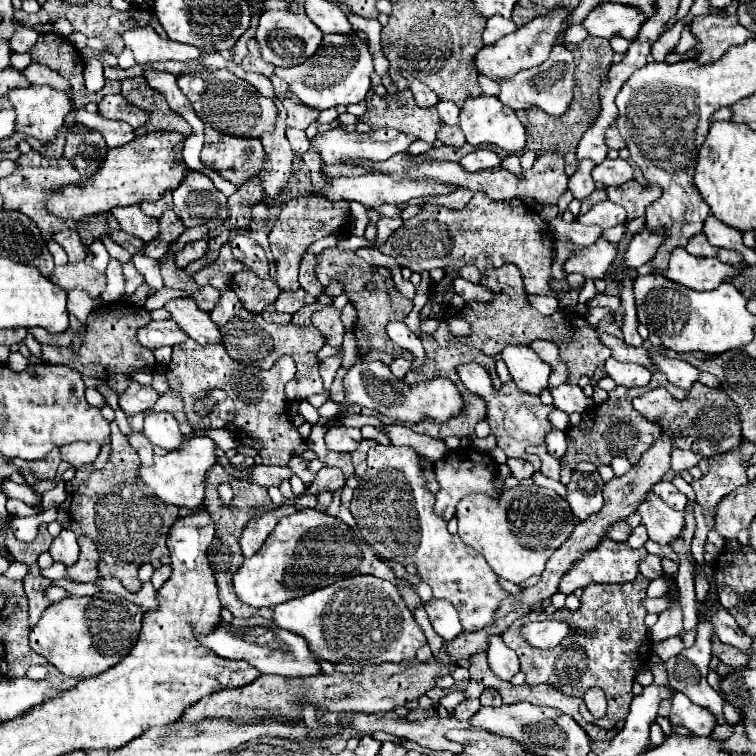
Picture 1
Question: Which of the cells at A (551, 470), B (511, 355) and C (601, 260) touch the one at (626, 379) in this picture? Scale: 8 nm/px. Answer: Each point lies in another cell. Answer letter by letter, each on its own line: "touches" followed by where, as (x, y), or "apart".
A: apart
B: apart
C: apart

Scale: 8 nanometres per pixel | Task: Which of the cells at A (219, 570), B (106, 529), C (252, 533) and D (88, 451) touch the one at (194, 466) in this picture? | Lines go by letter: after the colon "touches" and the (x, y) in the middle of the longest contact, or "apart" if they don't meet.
A: touches (205, 480)
B: touches (151, 489)
C: apart
D: apart

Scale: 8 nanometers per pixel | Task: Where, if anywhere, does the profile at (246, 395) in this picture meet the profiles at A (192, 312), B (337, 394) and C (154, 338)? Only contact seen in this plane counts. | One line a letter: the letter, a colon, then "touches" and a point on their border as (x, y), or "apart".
A: touches (203, 344)
B: apart
C: touches (181, 343)

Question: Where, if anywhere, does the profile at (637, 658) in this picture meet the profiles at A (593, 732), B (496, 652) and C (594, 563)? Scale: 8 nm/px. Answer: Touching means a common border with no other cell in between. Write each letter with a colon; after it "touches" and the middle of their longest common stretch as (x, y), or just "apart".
A: touches (599, 726)
B: touches (513, 650)
C: touches (612, 583)

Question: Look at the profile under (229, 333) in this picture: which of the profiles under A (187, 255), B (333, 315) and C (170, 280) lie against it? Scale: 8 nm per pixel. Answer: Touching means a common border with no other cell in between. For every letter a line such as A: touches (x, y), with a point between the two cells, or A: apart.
A: apart
B: touches (320, 331)
C: apart

